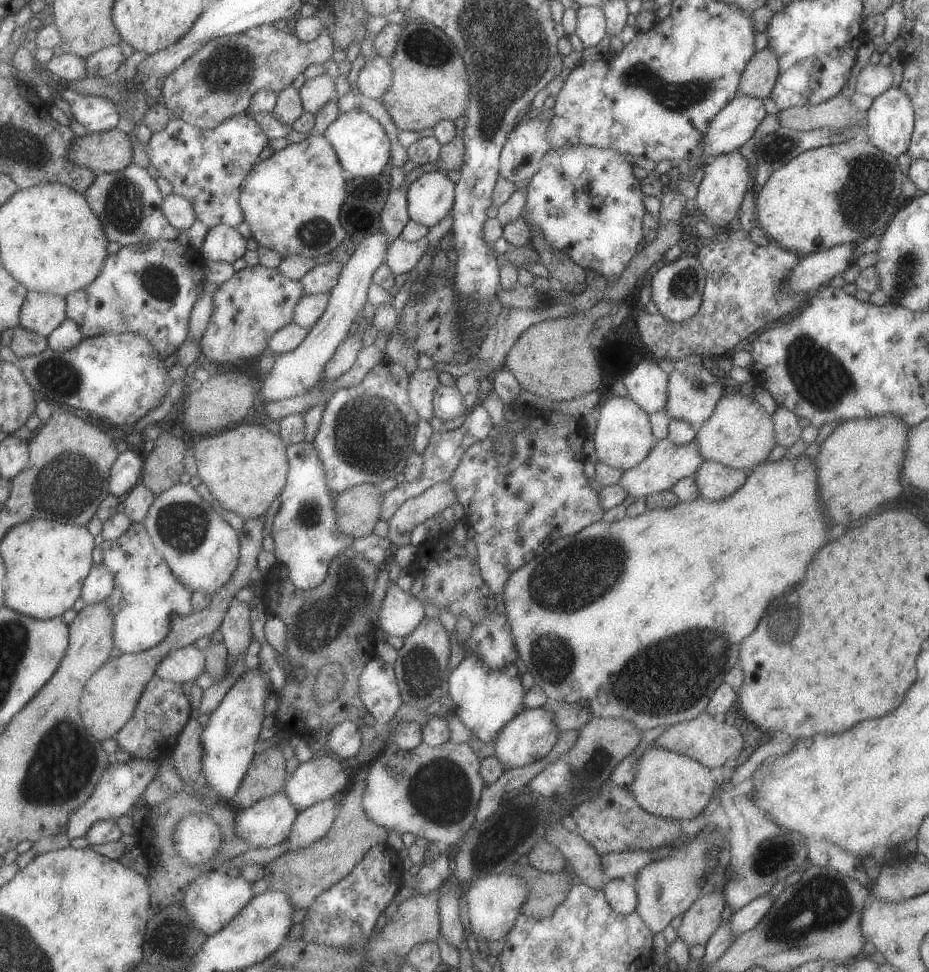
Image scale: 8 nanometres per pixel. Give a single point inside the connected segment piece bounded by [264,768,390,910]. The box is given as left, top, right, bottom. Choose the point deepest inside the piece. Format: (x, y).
(306, 874)

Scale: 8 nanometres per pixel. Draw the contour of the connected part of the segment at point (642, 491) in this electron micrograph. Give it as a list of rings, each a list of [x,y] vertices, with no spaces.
[[[658,440],[647,457],[637,466],[623,471],[617,484],[623,486],[625,494],[633,498],[645,498],[659,492],[670,490],[675,482],[687,477],[694,477],[697,468],[704,462],[701,454],[697,452],[695,441],[683,446],[675,446],[669,440]]]

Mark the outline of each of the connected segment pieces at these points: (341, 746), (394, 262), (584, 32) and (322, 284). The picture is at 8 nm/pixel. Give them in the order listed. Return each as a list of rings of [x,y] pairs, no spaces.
[[[345,721],[333,728],[333,732],[325,739],[332,755],[342,759],[356,758],[363,738],[359,729],[352,721]]]
[[[425,237],[417,242],[404,242],[399,238],[388,249],[385,262],[394,276],[407,274],[417,266],[417,262],[425,256],[427,250],[429,250],[429,240]]]
[[[580,6],[576,11],[574,34],[585,48],[595,48],[605,34],[605,18],[601,9],[595,6]]]
[[[332,260],[328,263],[317,264],[301,279],[306,294],[319,295],[332,292],[340,282],[344,270],[345,265],[341,263],[339,260]]]

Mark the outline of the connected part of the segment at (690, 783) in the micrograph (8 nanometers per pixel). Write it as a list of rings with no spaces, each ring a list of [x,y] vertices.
[[[647,746],[643,754],[637,758],[637,764],[653,766],[649,770],[639,770],[633,774],[633,782],[628,789],[637,806],[643,811],[673,821],[683,821],[698,816],[711,801],[715,790],[715,778],[712,770],[698,764],[687,756]]]

